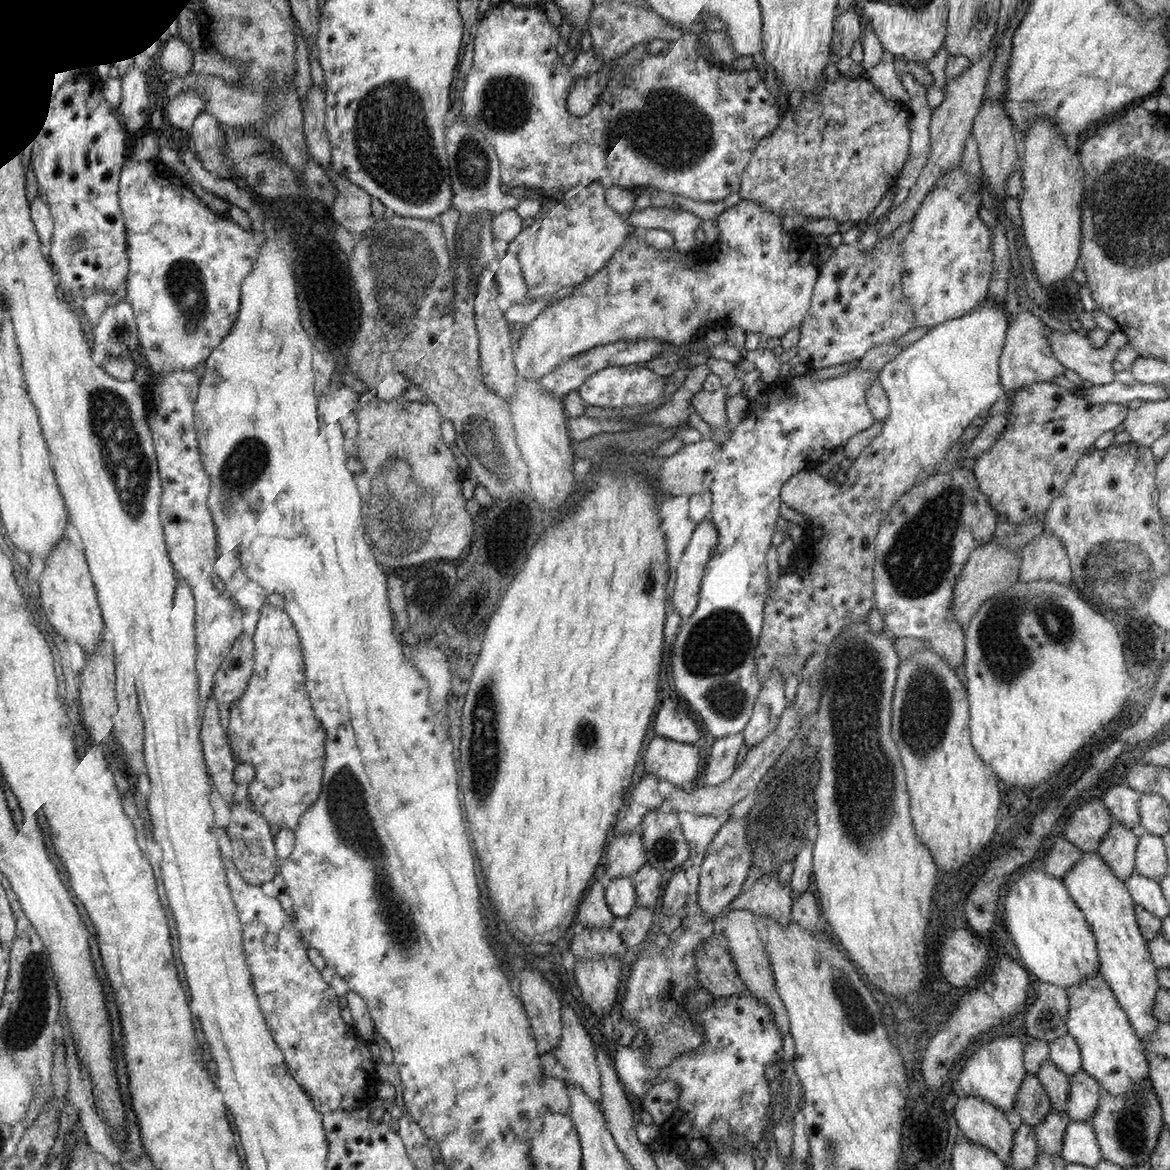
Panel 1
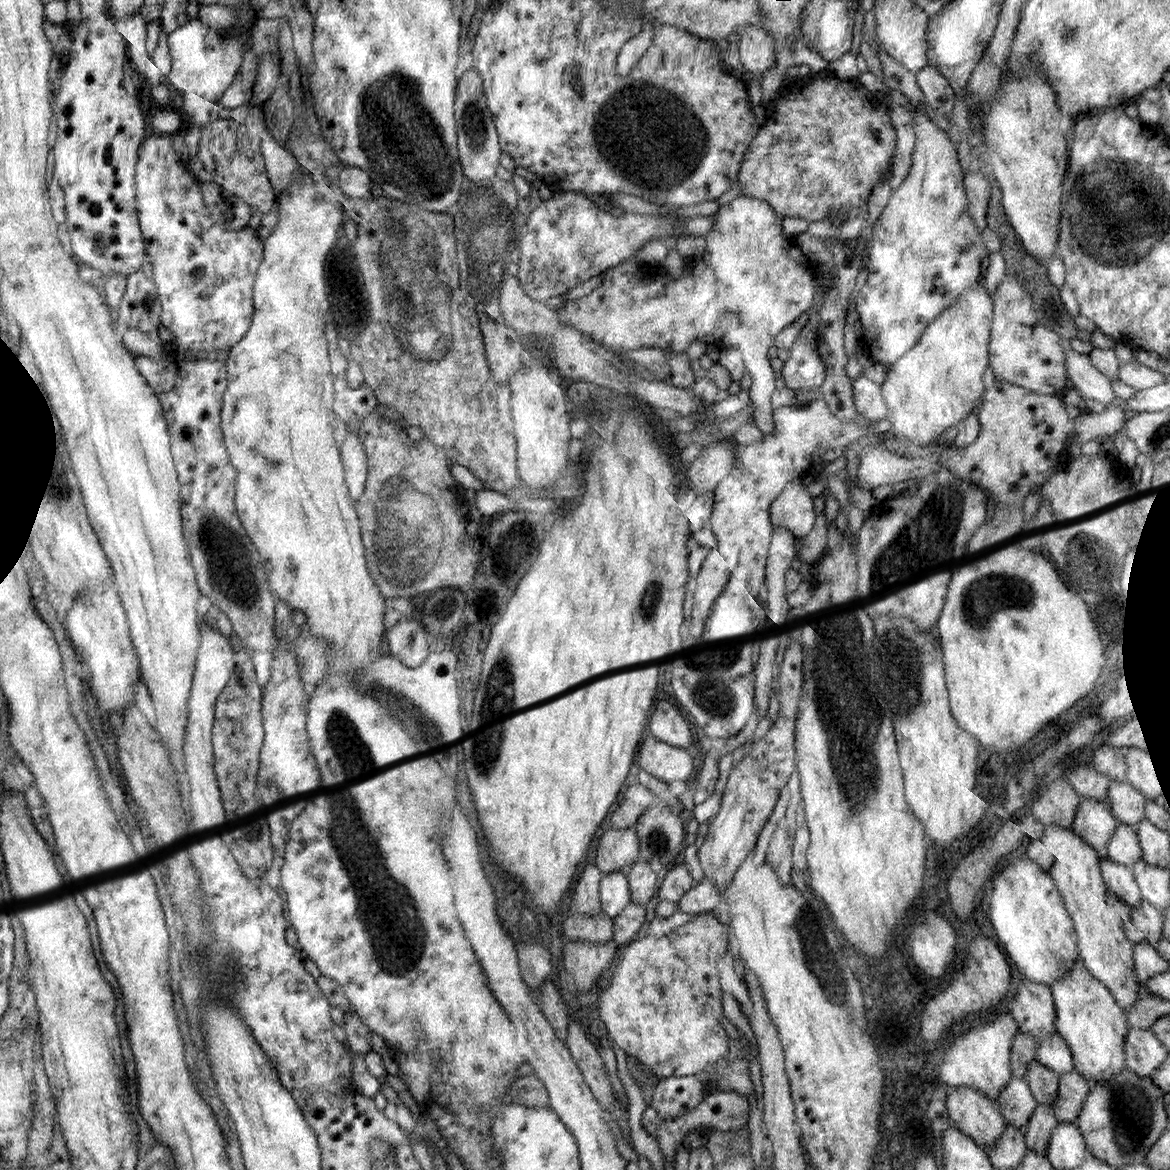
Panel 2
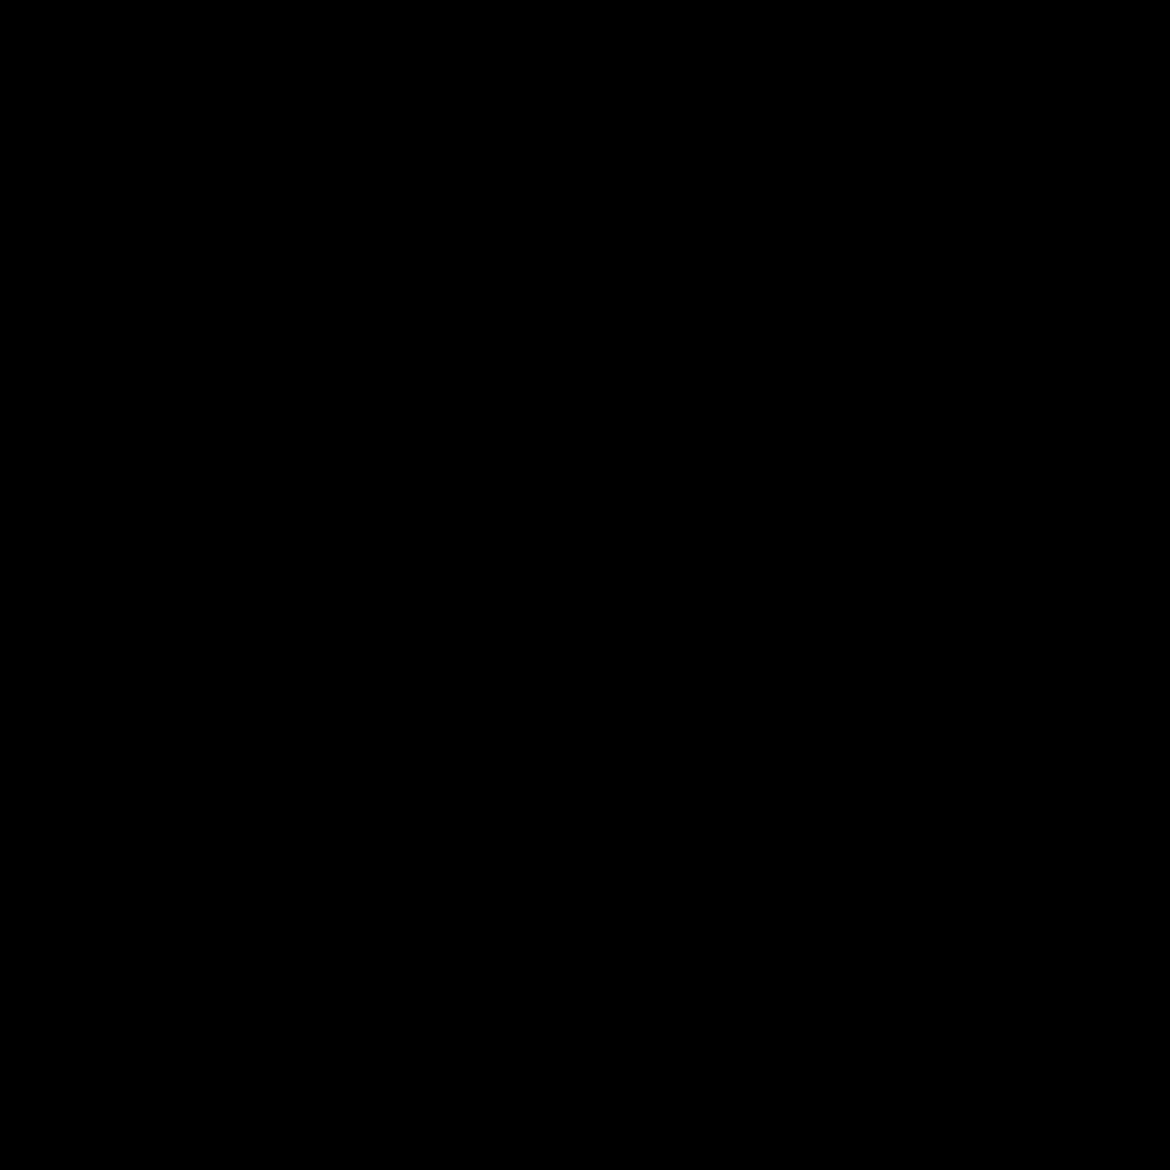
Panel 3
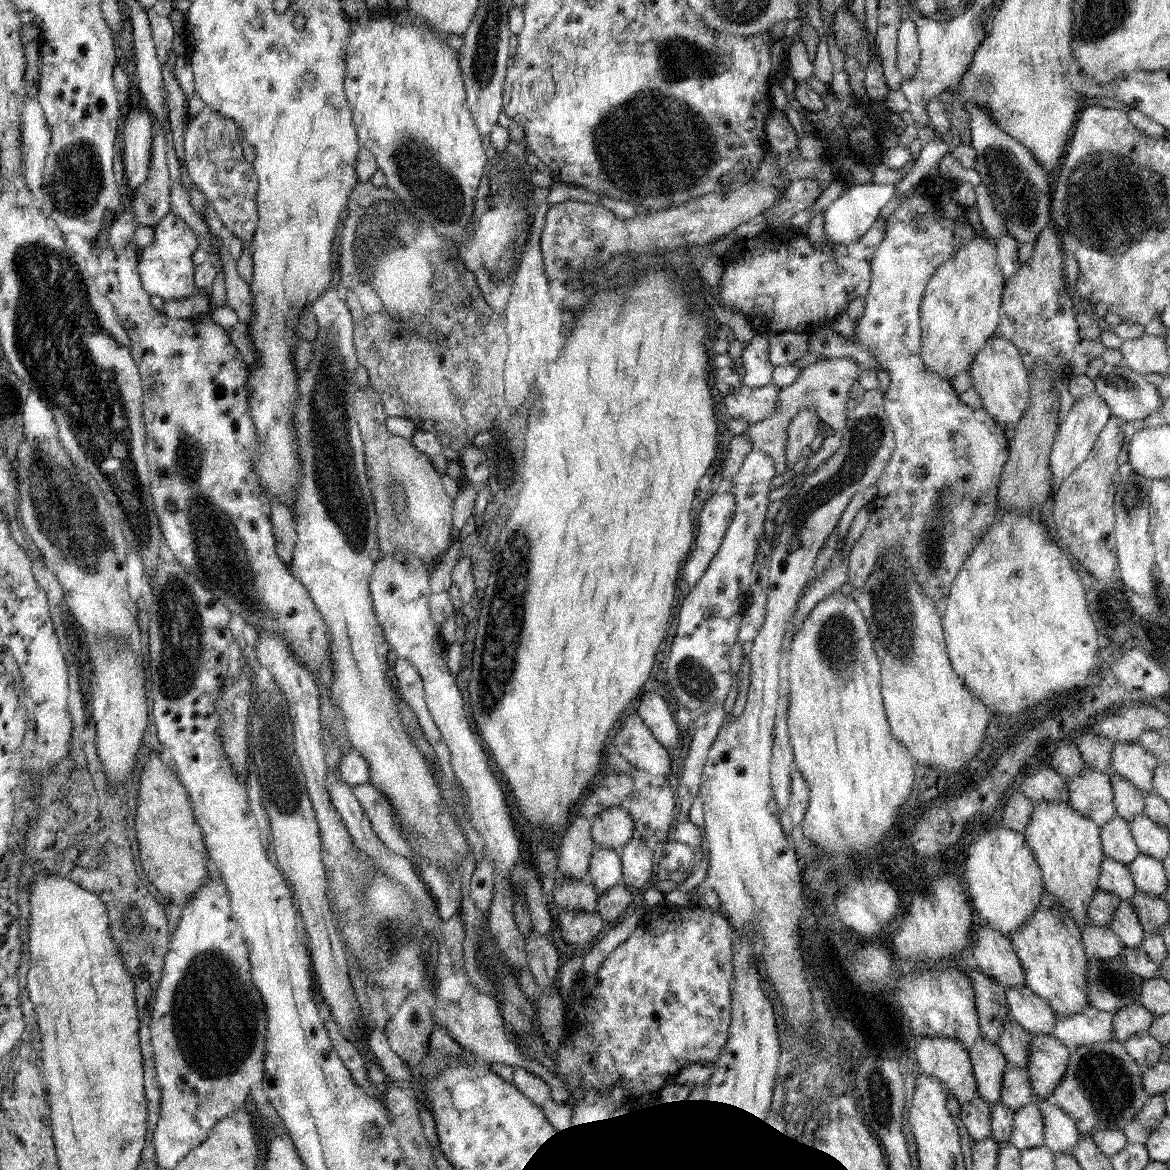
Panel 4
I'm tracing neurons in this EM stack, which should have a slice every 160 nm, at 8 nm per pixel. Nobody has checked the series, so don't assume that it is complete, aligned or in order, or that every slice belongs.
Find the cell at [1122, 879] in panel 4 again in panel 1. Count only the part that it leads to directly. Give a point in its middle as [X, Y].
[1148, 893]

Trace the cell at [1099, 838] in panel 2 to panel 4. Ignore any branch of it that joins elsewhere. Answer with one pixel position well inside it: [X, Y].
[1090, 792]

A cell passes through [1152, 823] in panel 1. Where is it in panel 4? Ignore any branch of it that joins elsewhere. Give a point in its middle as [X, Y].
[1129, 802]

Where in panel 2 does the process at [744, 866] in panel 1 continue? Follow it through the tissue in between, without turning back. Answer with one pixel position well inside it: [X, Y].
[753, 786]

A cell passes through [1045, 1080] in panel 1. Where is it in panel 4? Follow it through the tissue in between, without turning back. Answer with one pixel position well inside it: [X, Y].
[1015, 1043]

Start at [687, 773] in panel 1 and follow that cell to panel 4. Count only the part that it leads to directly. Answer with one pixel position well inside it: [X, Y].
[635, 741]

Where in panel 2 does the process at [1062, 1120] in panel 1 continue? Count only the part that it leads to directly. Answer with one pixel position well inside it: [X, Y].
[1037, 1134]

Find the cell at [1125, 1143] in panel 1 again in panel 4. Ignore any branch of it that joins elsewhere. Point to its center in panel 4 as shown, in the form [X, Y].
[1103, 1091]

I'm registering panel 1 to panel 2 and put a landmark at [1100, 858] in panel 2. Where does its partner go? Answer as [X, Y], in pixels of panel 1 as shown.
[1120, 862]

